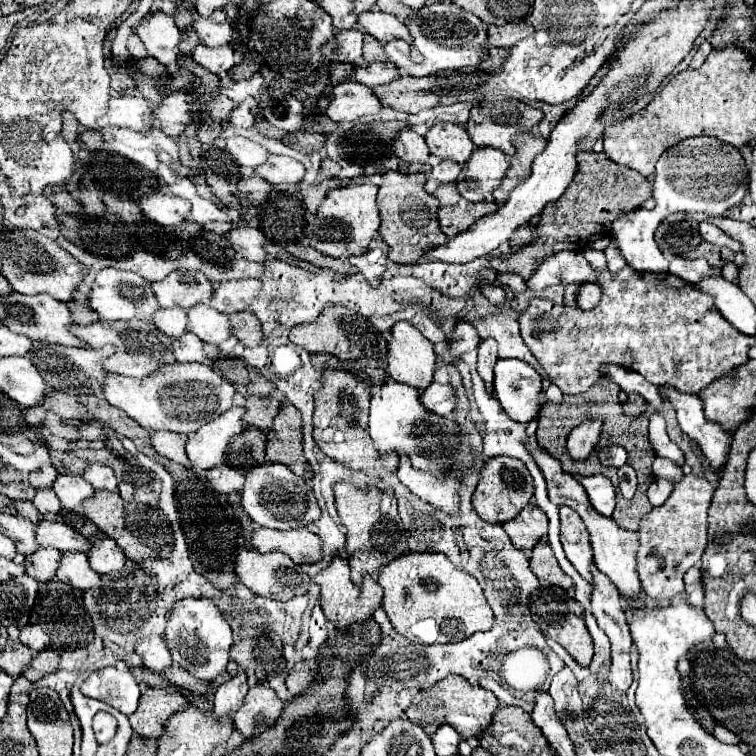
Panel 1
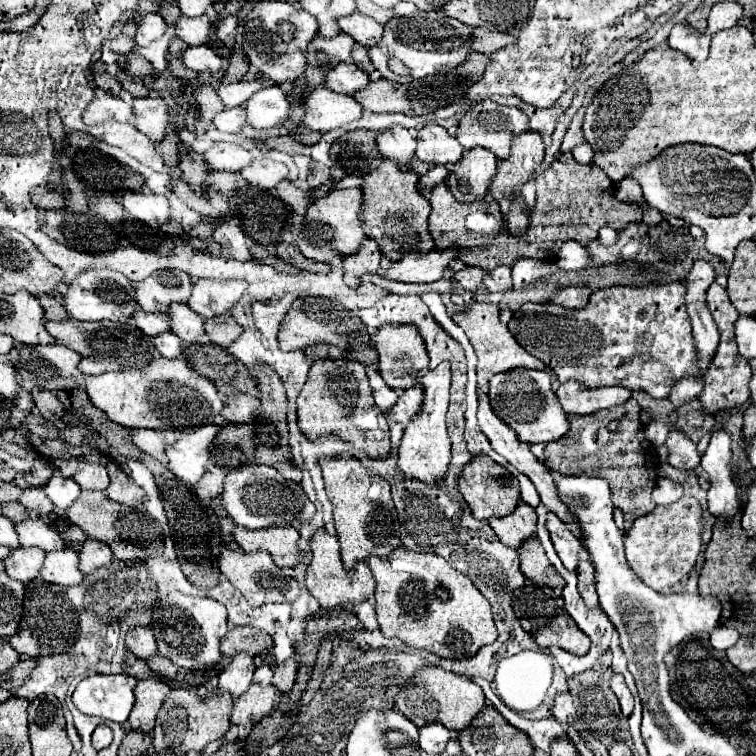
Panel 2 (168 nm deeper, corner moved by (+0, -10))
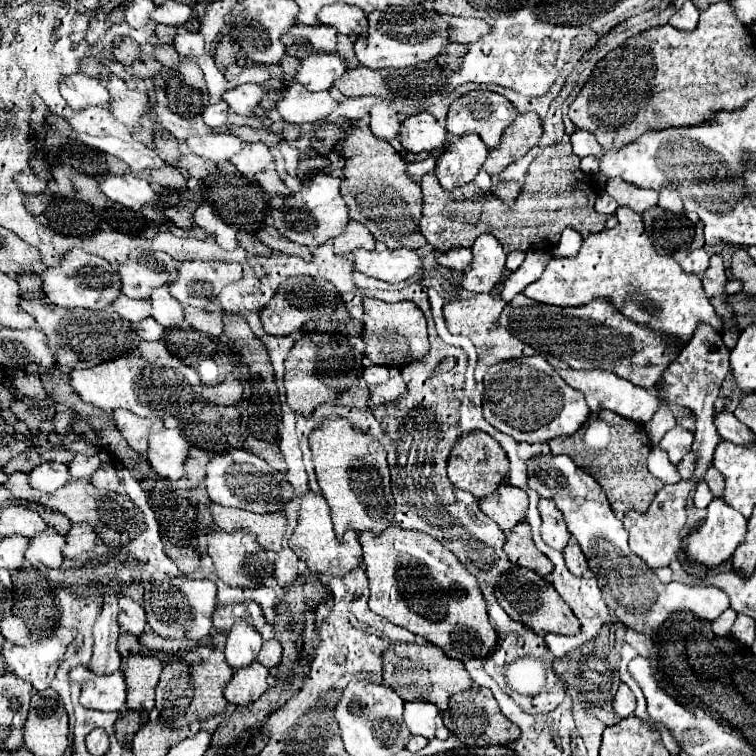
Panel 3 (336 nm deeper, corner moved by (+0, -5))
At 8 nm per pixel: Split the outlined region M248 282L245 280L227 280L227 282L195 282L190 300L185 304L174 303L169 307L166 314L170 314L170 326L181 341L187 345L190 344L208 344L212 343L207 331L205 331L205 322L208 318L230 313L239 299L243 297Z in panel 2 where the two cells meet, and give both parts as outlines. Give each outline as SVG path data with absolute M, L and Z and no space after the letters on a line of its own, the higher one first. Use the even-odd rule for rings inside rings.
M227 280L227 282L195 282L190 300L186 303L203 319L230 313L243 297L248 282Z
M186 303L171 304L166 314L170 314L173 333L187 345L212 343L205 331L206 319L191 310Z

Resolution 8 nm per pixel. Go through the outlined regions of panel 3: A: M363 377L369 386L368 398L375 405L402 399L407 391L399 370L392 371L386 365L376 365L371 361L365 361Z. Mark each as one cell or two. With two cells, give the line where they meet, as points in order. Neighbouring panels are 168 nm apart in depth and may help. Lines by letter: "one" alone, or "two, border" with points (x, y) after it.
A: two, border (391, 370), (382, 382), (368, 384)

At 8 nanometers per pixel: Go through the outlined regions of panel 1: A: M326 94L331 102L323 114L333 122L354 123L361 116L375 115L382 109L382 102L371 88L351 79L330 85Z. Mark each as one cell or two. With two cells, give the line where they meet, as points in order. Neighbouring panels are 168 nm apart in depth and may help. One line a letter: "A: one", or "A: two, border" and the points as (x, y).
A: one

